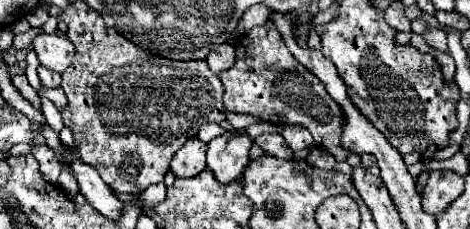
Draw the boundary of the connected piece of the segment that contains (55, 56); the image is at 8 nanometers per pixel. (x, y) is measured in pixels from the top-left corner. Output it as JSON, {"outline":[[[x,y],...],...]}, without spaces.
{"outline":[[[41,34],[33,40],[33,50],[39,56],[41,66],[53,70],[53,72],[65,72],[71,66],[75,48],[65,36],[57,34]]]}

